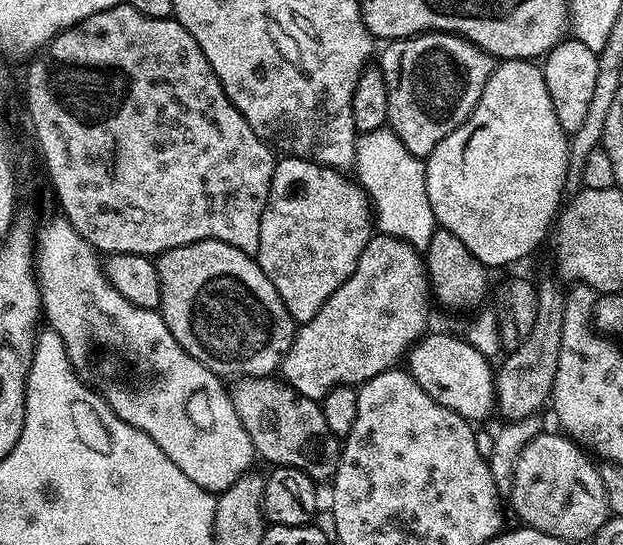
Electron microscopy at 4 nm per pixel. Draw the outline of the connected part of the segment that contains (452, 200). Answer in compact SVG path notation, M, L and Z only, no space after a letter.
M500 61L493 68L490 79L474 107L474 111L466 120L460 124L426 159L424 170L426 171L426 195L430 195L430 207L436 216L436 224L439 228L450 231L452 235L458 235L470 251L486 267L492 265L512 265L515 261L520 261L523 257L528 257L544 241L544 236L548 233L548 228L553 228L558 214L562 209L560 197L565 196L564 180L566 179L566 167L568 166L568 143L570 137L562 131L558 123L558 115L554 115L554 103L550 103L550 91L546 91L546 79L543 68L532 61Z

